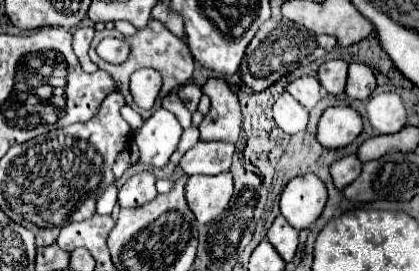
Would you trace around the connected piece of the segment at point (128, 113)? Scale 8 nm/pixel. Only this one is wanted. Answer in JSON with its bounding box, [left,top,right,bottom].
[121,105,143,131]

